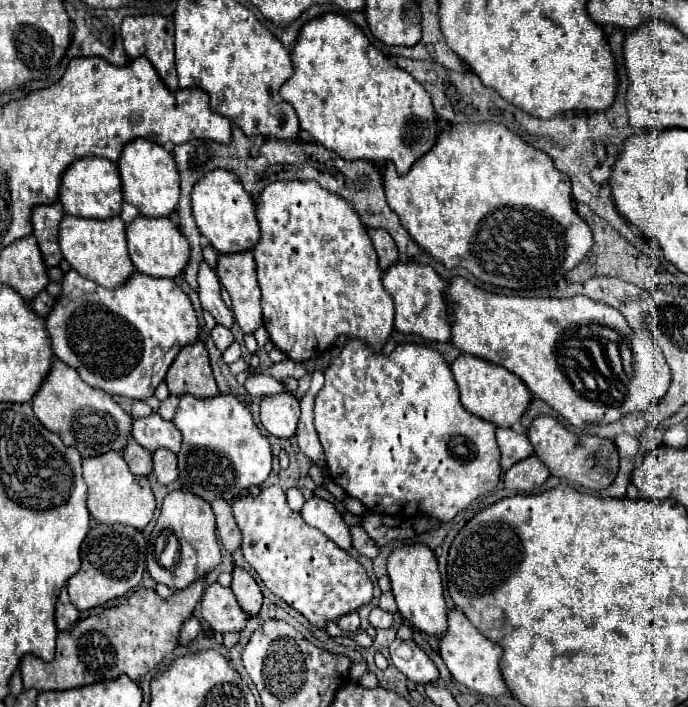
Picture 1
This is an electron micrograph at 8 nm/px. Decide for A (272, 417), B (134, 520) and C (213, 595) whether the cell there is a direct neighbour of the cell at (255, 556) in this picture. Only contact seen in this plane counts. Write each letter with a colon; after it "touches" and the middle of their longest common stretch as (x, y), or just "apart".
A: apart
B: apart
C: apart

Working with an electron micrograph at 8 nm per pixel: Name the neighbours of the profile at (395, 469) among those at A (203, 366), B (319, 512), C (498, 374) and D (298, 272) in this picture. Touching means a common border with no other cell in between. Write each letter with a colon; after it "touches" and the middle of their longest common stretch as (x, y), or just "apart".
A: apart
B: apart
C: touches (463, 405)
D: touches (366, 343)

